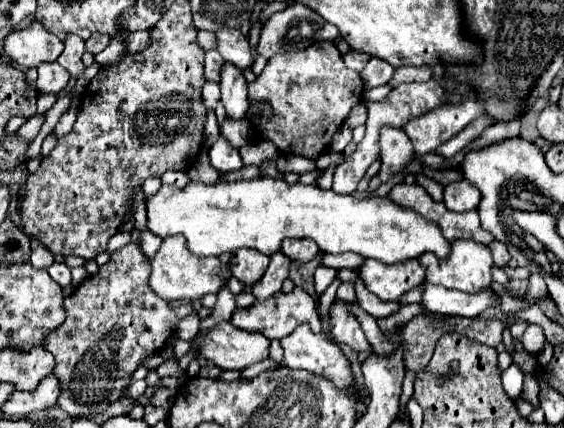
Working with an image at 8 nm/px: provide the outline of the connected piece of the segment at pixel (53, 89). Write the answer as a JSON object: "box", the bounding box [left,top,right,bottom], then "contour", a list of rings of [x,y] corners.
{"box":[37,62,69,94],"contour":[[[45,62],[37,70],[39,70],[39,78],[37,78],[39,94],[57,94],[69,82],[69,74],[67,70],[63,70],[59,62]]]}

